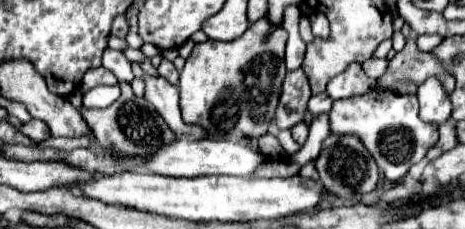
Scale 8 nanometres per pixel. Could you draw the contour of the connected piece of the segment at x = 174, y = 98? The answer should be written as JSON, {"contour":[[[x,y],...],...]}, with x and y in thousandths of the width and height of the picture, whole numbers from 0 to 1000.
{"contour":[[[284,271],[284,306],[292,341],[312,358],[312,428],[333,463],[333,480],[351,507],[363,559],[385,585],[424,585],[424,603],[441,603],[424,550],[398,550],[389,524],[387,419],[381,376],[355,358],[346,332],[320,332],[303,301],[297,275]]]}

